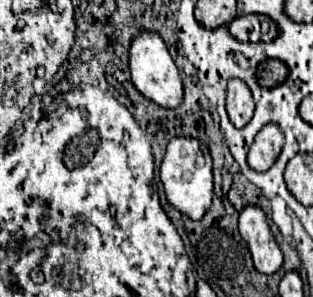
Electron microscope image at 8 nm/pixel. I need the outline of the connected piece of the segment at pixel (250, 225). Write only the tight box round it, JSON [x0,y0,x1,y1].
[239,207,283,275]

